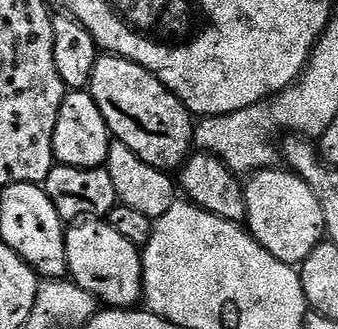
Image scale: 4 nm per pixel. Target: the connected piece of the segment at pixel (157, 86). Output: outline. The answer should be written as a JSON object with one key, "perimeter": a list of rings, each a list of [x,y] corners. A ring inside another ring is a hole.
{"perimeter":[[[104,53],[93,68],[89,93],[97,108],[101,108],[114,141],[124,142],[145,164],[175,172],[187,161],[195,141],[193,115],[173,91],[141,64]]]}

